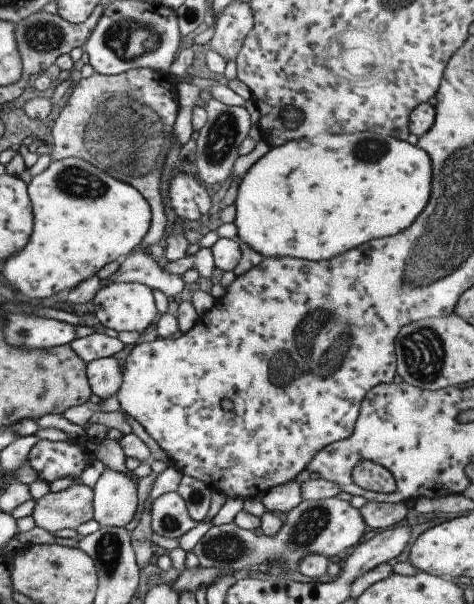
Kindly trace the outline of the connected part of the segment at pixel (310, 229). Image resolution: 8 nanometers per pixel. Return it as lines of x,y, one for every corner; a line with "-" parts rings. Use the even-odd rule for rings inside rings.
319,134
315,138
303,138
285,142
277,147
270,147
269,151
253,164
245,175
241,177
237,188
237,197
232,206
235,208
235,215
232,224
236,229
236,237
251,248
253,252
261,257
290,257
310,262
329,261
334,257
347,253
357,246
365,245
367,242
398,234
408,228
417,214
423,210
429,198
429,184
431,183
431,168
427,154
421,151
416,145
411,146
405,141
392,137
373,138
373,134

